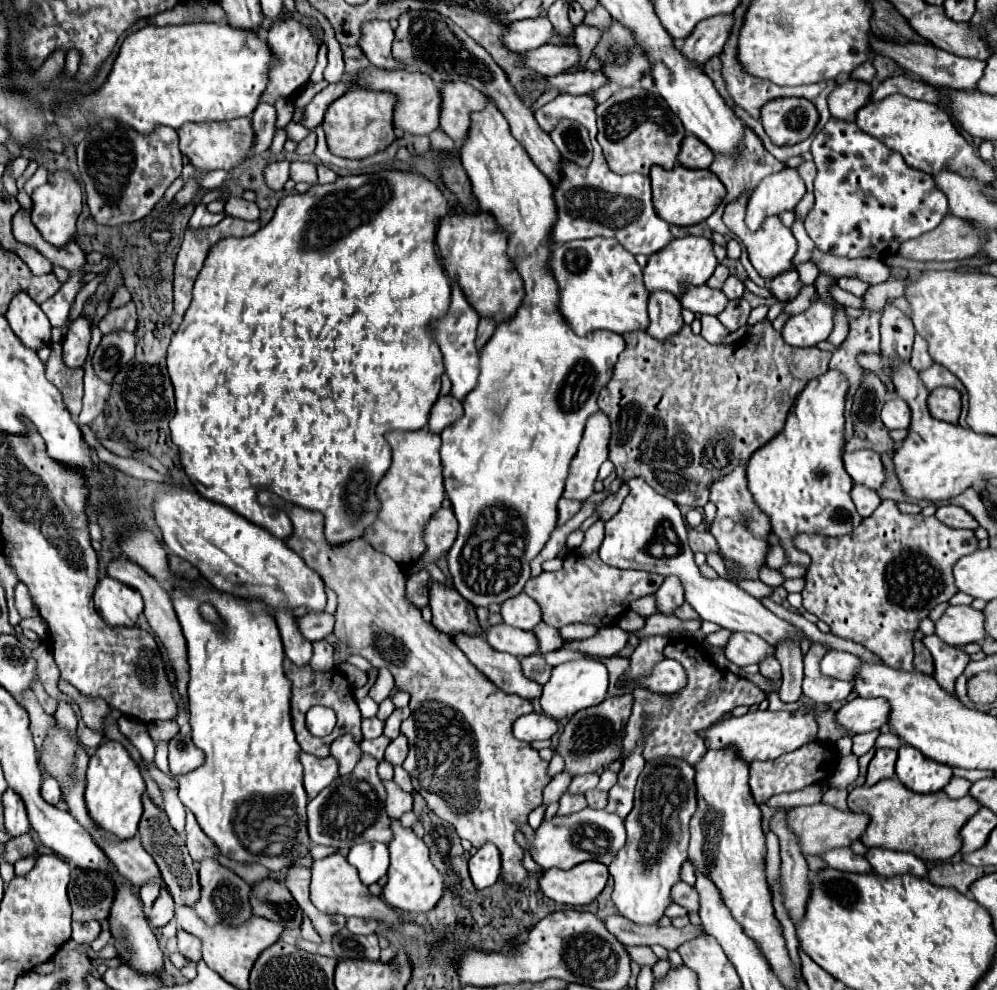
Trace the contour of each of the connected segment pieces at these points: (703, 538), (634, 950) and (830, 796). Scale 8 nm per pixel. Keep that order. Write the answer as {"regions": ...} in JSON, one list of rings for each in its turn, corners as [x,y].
{"regions":[[[[689,529],[689,547],[691,547],[691,551],[693,553],[697,553],[697,551],[701,551],[701,553],[717,553],[717,555],[721,555],[721,549],[719,549],[719,545],[717,545],[717,541],[715,541],[715,537],[711,535],[711,533],[707,533],[707,531],[697,531],[697,529]]],[[[639,945],[639,947],[627,947],[627,953],[631,955],[631,959],[635,961],[635,963],[639,963],[641,967],[653,967],[659,959],[657,959],[657,955],[651,951],[651,947],[643,947],[643,945]]],[[[829,787],[823,793],[823,801],[829,805],[835,805],[839,809],[847,809],[847,789],[837,789],[837,787]]]]}

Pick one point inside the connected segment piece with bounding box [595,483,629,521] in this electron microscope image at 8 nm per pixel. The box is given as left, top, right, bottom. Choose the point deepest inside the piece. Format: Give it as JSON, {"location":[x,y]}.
{"location":[608,507]}

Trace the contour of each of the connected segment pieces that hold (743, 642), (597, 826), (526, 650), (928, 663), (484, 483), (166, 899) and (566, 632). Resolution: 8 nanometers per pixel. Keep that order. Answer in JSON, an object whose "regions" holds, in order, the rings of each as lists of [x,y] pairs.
{"regions":[[[[733,633],[723,649],[727,661],[743,667],[749,663],[759,663],[763,657],[773,655],[775,649],[765,641],[759,641],[753,633]]],[[[583,809],[567,817],[553,817],[549,823],[539,825],[533,839],[533,859],[543,869],[571,869],[583,861],[601,861],[611,865],[615,855],[623,849],[625,837],[627,833],[621,817],[609,815],[607,811]]],[[[505,623],[491,627],[485,639],[489,645],[493,645],[493,649],[511,653],[513,657],[529,657],[529,655],[539,653],[539,641],[535,633],[509,627]]],[[[915,641],[913,647],[915,647],[915,659],[913,659],[915,669],[917,669],[917,671],[923,671],[923,673],[927,673],[927,675],[931,675],[931,669],[933,669],[931,653],[927,653],[927,649],[921,645],[921,641]]],[[[489,101],[487,109],[473,113],[471,133],[461,147],[461,163],[471,179],[479,207],[495,213],[497,223],[509,231],[507,255],[525,281],[525,299],[517,313],[509,321],[499,323],[499,329],[479,353],[481,373],[475,389],[463,399],[463,417],[441,433],[445,493],[459,521],[459,535],[447,551],[453,587],[473,607],[489,607],[491,603],[503,603],[519,595],[529,581],[529,561],[545,547],[555,529],[557,501],[563,493],[571,459],[577,453],[587,419],[599,411],[597,395],[611,379],[617,357],[625,349],[625,341],[613,331],[591,331],[579,337],[563,321],[557,309],[557,283],[547,269],[551,251],[547,237],[555,223],[551,181],[513,139],[509,123],[501,117],[493,101]]],[[[161,893],[157,897],[157,901],[153,903],[153,907],[151,907],[151,913],[149,913],[151,925],[157,927],[157,929],[165,927],[173,919],[173,909],[175,909],[175,903],[173,903],[171,895],[169,893]]],[[[567,625],[561,629],[561,639],[565,641],[577,641],[577,639],[587,639],[587,637],[593,637],[597,633],[597,629],[591,629],[591,625]]]]}

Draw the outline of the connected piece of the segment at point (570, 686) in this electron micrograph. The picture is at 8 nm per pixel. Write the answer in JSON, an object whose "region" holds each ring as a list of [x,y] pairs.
{"region":[[[593,659],[567,661],[567,663],[553,667],[551,679],[543,687],[541,707],[549,717],[559,721],[563,717],[571,717],[579,709],[587,709],[587,707],[593,707],[593,705],[599,705],[601,701],[605,701],[607,687],[609,687],[609,673],[607,673],[607,667],[603,663],[593,661]]]}

